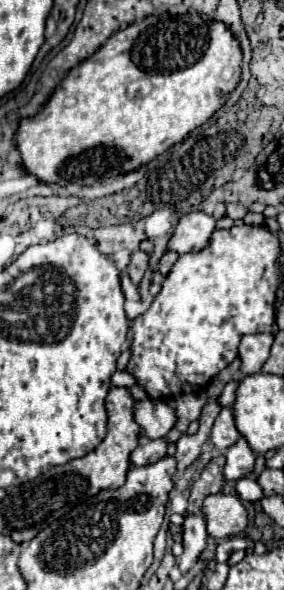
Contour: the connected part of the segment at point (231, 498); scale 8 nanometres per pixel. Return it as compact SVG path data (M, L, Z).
M210 494L202 506L208 534L212 538L230 538L238 536L246 524L248 514L236 494Z

